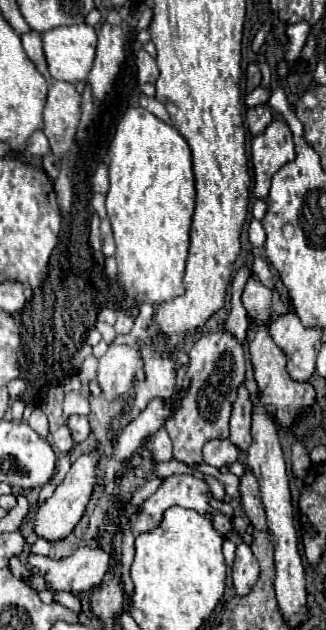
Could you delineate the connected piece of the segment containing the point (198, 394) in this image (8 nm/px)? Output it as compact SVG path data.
M217 330L203 334L189 352L189 370L185 376L187 396L181 400L179 410L167 420L165 430L173 440L173 456L189 466L200 464L202 448L206 441L229 437L231 404L237 400L237 388L245 382L245 348L229 332Z

